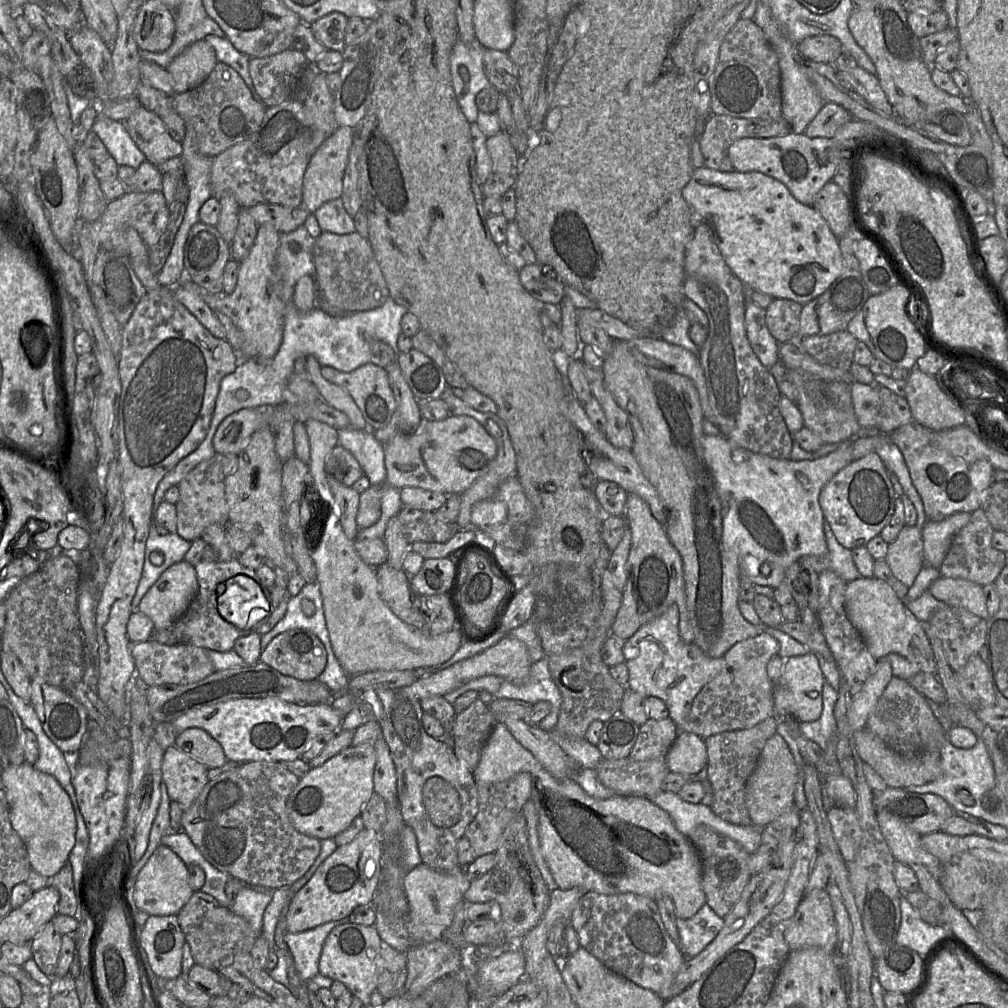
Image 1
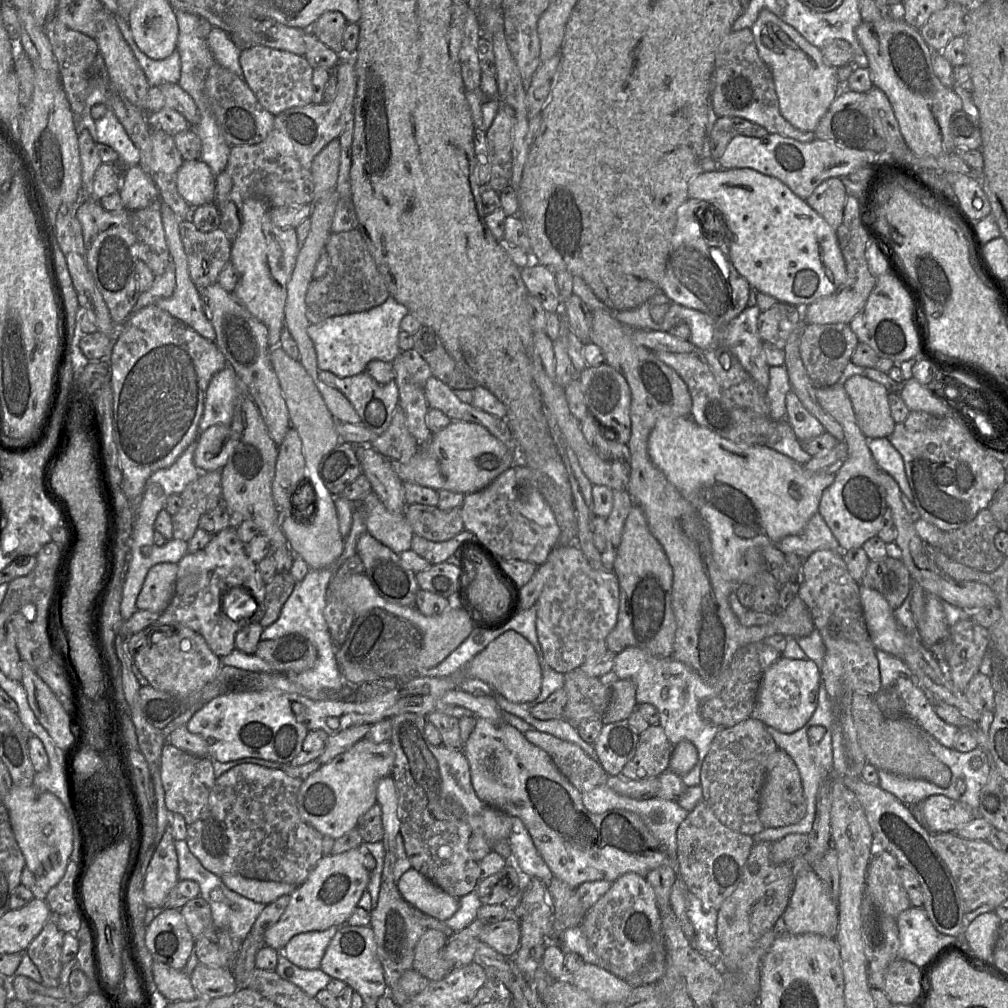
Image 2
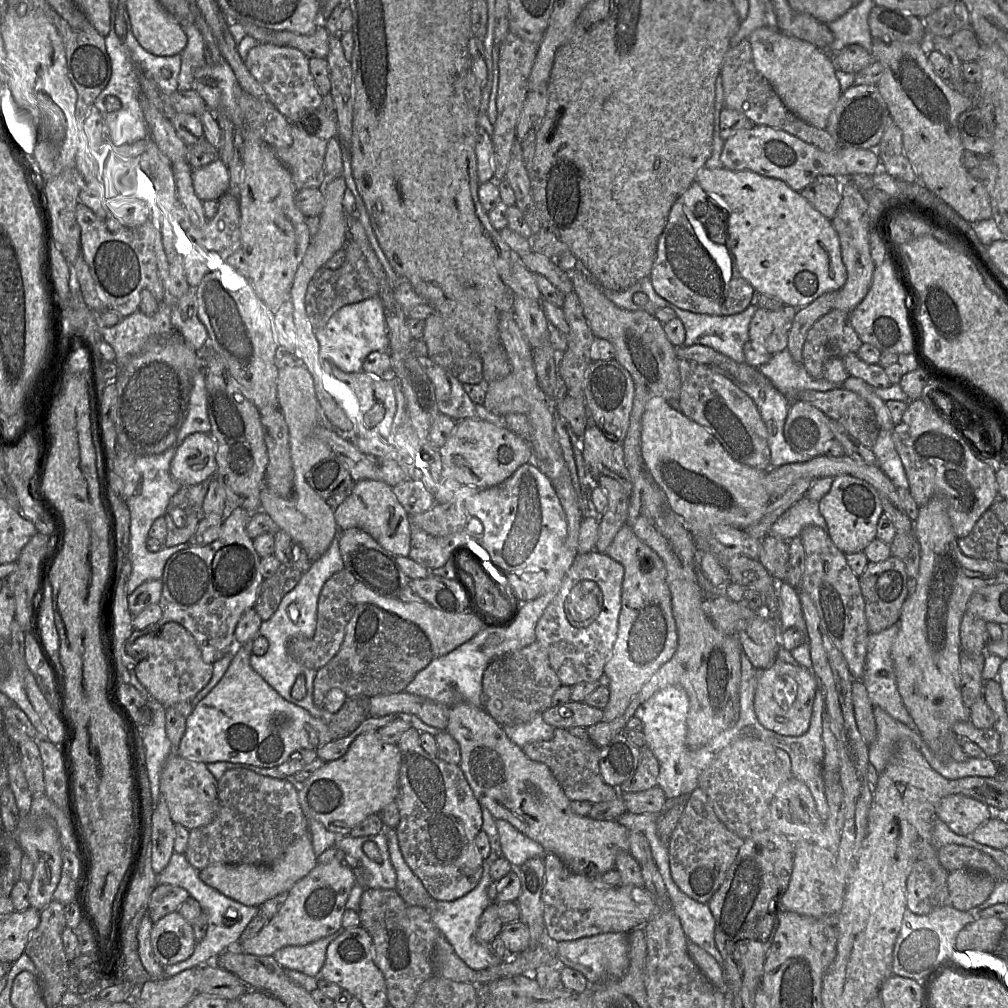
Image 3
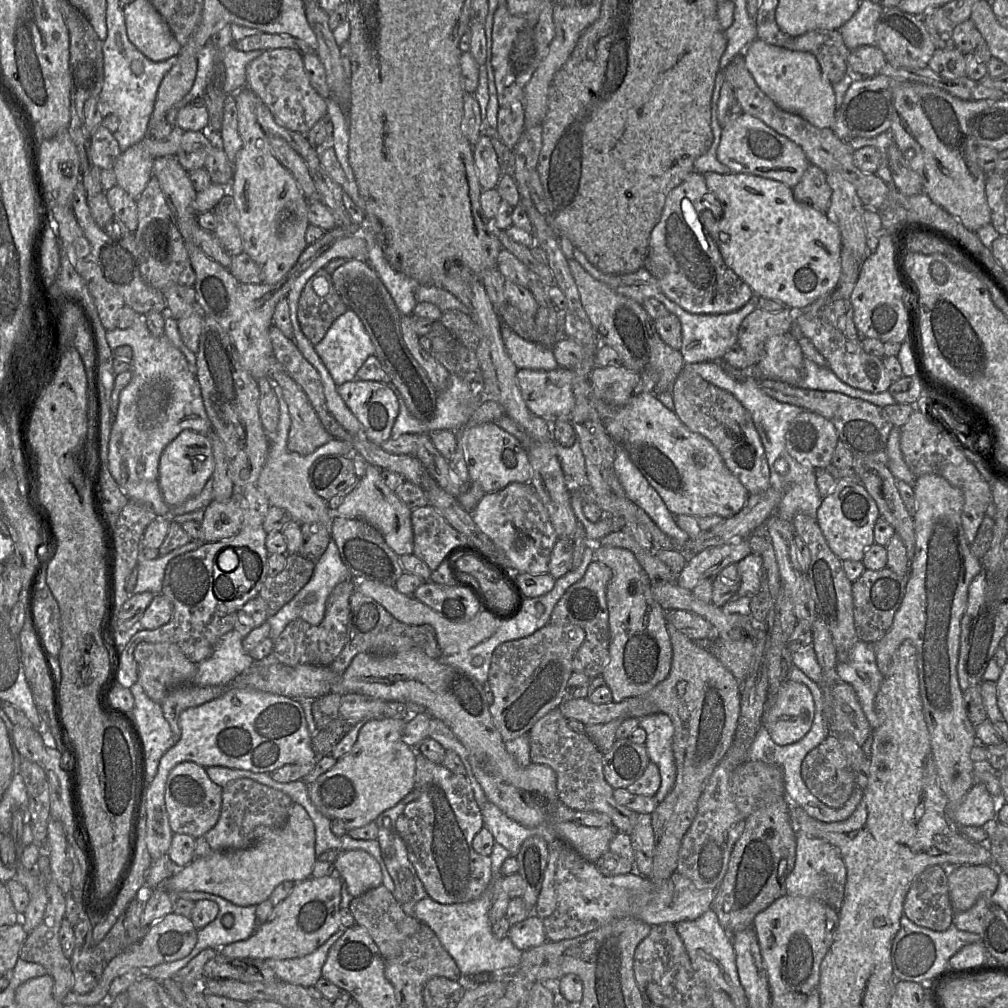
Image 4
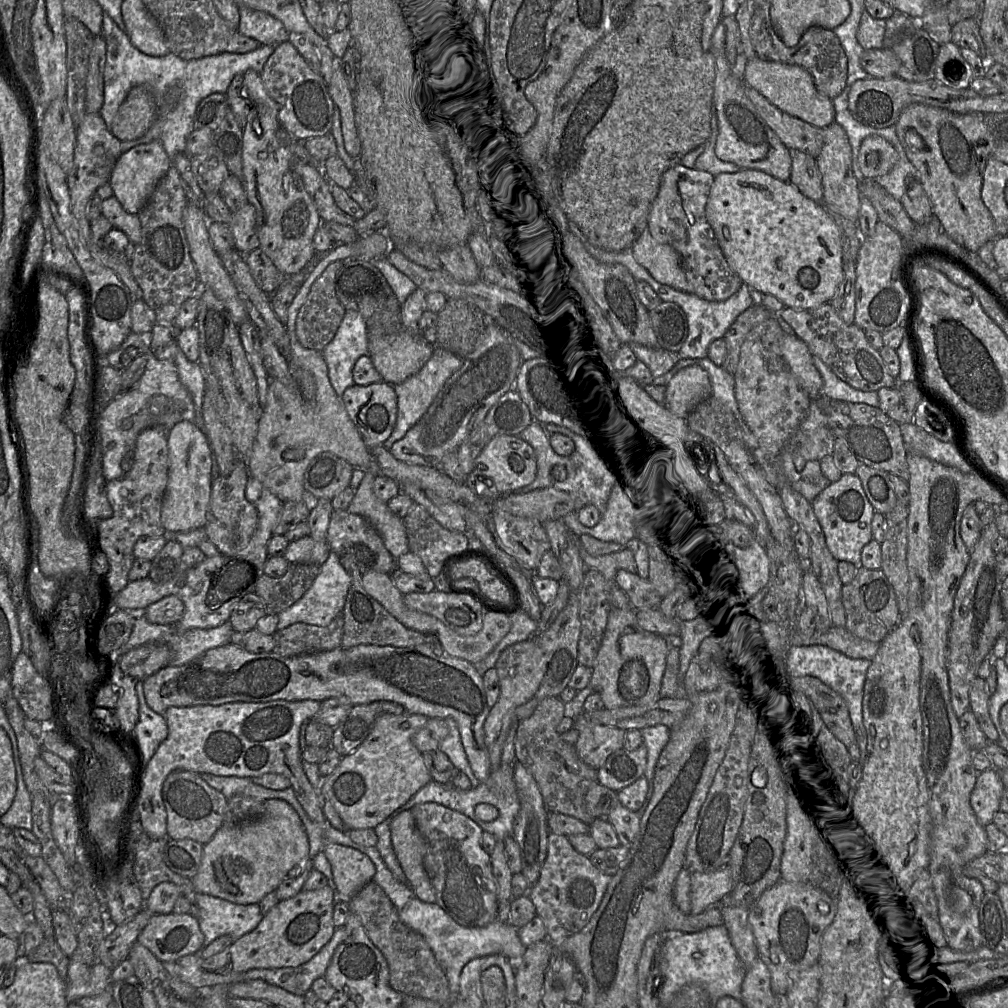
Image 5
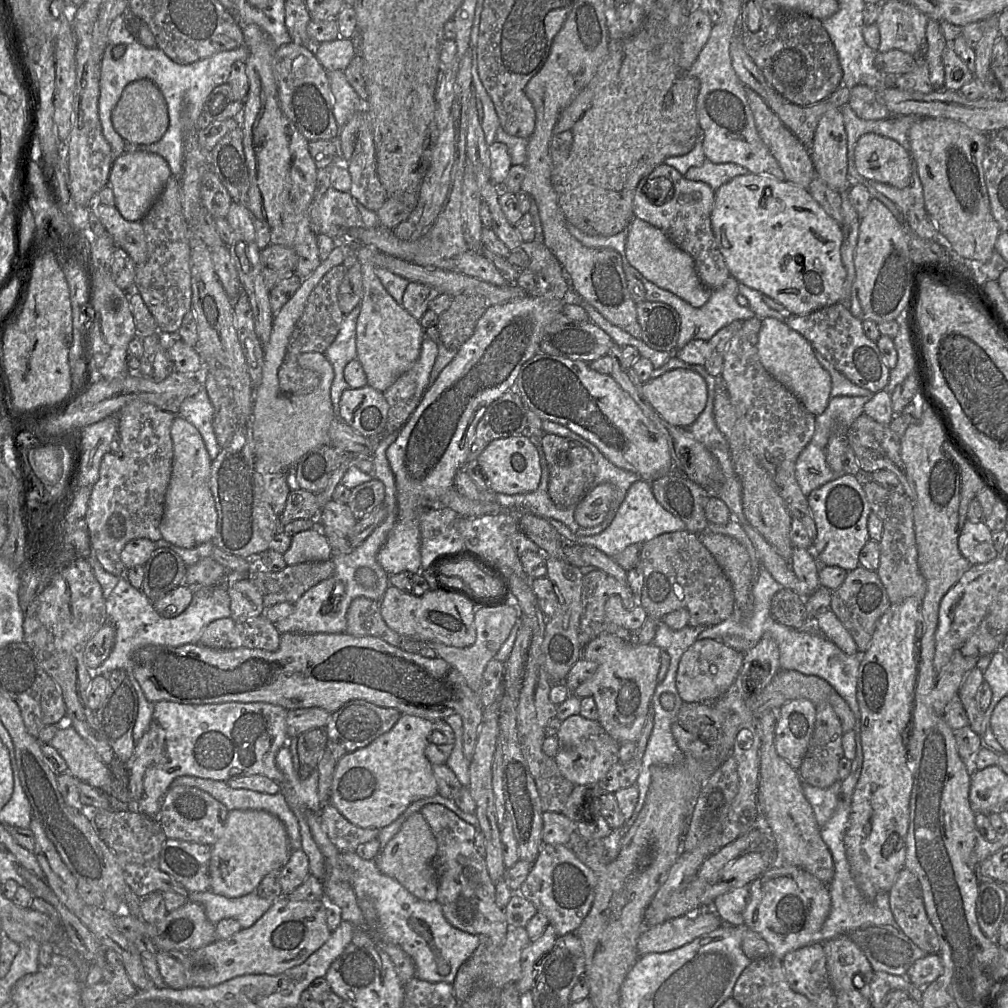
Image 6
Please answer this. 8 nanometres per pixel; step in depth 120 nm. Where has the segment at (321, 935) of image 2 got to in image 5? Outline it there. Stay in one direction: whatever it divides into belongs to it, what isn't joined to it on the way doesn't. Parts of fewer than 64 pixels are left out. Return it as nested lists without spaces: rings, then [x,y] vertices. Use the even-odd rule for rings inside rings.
[[[345,926],[335,929],[332,938],[307,962],[294,967],[255,968],[243,973],[242,980],[260,979],[299,996],[304,996],[314,980],[323,977],[337,946],[345,938]]]

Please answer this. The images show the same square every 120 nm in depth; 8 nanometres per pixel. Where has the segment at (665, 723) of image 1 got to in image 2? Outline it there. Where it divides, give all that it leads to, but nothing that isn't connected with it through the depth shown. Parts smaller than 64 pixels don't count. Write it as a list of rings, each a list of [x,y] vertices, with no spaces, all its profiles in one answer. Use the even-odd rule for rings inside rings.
[[[650,725],[639,735],[636,753],[620,775],[631,780],[659,777],[669,770],[673,747],[660,725]]]

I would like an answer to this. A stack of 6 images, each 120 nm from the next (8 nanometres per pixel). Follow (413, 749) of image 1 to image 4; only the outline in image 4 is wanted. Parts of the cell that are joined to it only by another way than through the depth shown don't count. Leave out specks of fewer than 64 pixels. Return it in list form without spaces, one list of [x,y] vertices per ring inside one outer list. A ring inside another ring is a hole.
[[[415,750],[416,754],[416,772],[415,772],[415,787],[414,789],[419,791],[419,796],[416,800],[408,803],[404,809],[403,815],[409,820],[410,833],[405,838],[405,844],[407,846],[407,855],[411,864],[414,866],[416,873],[421,880],[424,889],[429,898],[440,904],[457,904],[466,903],[478,899],[482,893],[487,889],[492,881],[491,871],[491,858],[490,856],[483,856],[478,854],[472,846],[474,837],[484,827],[481,809],[475,801],[472,787],[466,776],[457,775],[445,768],[442,764],[436,764],[428,760],[425,756]]]

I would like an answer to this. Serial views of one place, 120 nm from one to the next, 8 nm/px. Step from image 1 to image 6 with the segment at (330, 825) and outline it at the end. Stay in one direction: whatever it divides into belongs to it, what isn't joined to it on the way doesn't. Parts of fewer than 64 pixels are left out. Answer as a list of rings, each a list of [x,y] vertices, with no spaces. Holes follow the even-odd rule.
[[[402,714],[396,724],[367,746],[347,752],[335,765],[331,803],[351,823],[381,829],[416,800],[438,794],[432,763],[425,756],[434,721]]]

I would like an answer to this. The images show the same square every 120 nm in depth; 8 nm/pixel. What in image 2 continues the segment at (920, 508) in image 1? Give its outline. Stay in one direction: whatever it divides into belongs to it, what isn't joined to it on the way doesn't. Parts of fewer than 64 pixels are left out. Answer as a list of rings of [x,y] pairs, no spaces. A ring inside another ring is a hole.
[[[887,437],[868,439],[868,447],[878,467],[888,473],[898,484],[900,491],[914,503],[913,494],[908,483],[904,461]]]

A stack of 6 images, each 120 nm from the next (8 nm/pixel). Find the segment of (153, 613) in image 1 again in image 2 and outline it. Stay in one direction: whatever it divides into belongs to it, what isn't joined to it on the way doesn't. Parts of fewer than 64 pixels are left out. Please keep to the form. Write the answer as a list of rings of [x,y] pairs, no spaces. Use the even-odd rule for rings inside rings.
[[[159,563],[146,575],[137,597],[136,608],[161,613],[168,606],[174,591],[177,563]]]

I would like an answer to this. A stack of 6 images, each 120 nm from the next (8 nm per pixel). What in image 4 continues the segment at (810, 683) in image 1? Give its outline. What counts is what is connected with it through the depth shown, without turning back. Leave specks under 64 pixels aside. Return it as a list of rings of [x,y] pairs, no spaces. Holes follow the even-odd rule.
[[[786,680],[778,693],[769,702],[762,715],[762,725],[772,740],[781,746],[790,745],[801,740],[810,730],[814,718],[814,701],[808,687],[793,680]]]

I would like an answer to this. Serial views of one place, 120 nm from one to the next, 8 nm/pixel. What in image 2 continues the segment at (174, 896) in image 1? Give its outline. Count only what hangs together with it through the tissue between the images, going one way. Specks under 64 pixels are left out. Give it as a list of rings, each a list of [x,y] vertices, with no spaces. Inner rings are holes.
[[[170,826],[152,855],[144,878],[144,901],[148,908],[162,909],[169,892],[178,883],[178,858]]]

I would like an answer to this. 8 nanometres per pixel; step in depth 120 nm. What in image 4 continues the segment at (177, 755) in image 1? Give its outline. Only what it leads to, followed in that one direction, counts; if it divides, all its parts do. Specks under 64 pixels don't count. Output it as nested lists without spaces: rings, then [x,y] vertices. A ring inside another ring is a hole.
[[[191,761],[181,762],[168,775],[164,802],[172,832],[196,839],[216,825],[221,811],[222,787],[210,780],[206,768]]]

